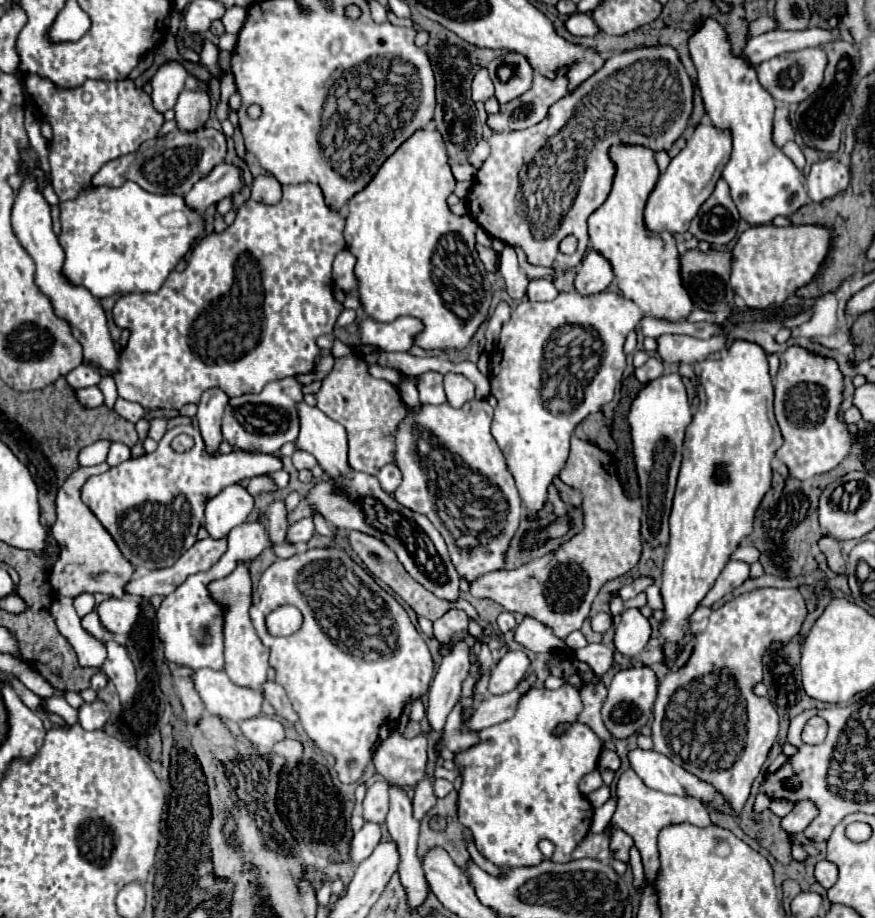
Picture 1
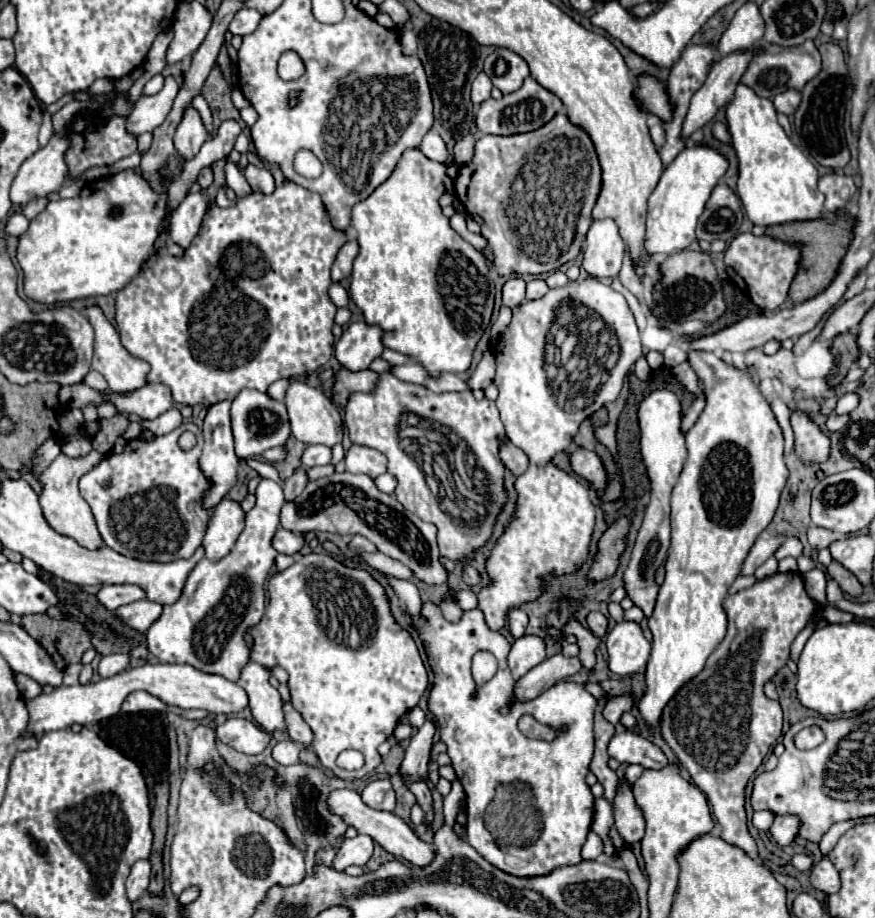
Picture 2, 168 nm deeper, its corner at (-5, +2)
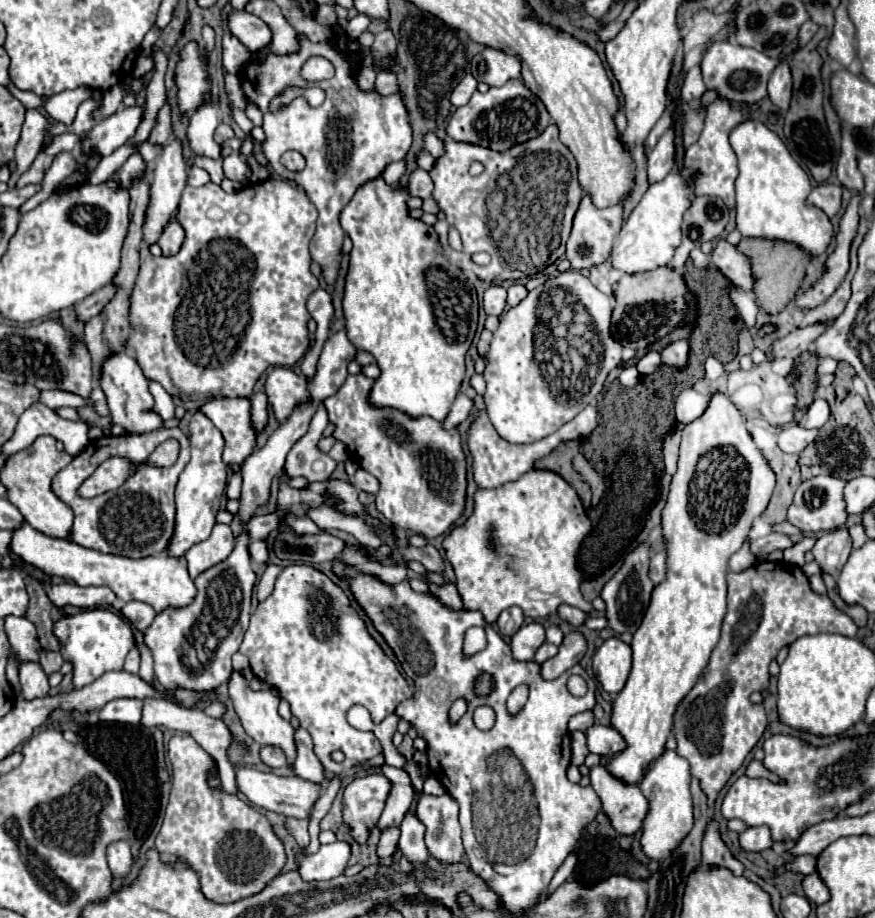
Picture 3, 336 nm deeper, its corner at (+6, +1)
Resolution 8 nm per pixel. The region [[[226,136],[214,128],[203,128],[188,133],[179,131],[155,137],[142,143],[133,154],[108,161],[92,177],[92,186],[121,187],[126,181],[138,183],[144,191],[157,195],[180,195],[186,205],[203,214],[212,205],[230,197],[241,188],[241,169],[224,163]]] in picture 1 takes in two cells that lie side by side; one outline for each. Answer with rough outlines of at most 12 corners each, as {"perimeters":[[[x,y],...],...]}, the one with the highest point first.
{"perimeters":[[[179,131],[108,161],[92,186],[184,195],[223,163],[226,136]],[[219,163],[184,195],[203,214],[238,192],[241,169]]]}

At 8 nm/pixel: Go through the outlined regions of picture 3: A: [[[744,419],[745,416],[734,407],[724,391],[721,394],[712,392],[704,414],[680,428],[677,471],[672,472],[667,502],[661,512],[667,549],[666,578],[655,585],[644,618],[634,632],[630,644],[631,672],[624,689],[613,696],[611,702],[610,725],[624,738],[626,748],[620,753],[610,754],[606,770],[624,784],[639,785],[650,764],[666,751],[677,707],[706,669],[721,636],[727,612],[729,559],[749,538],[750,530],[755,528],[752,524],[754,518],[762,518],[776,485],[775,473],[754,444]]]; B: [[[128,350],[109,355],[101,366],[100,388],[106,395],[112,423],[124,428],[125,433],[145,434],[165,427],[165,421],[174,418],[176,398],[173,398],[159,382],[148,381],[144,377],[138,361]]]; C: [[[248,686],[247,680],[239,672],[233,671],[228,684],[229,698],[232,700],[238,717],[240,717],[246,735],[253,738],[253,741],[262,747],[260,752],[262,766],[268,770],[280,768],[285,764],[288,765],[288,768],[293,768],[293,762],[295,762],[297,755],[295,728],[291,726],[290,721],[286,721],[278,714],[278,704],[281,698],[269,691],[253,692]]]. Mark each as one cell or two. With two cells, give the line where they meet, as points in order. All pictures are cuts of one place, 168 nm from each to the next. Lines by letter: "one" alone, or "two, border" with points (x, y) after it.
A: one
B: two, border (149, 381), (148, 391), (153, 397), (154, 402), (152, 408), (164, 421)
C: two, border (262, 747), (264, 745), (278, 747), (283, 752), (287, 763)

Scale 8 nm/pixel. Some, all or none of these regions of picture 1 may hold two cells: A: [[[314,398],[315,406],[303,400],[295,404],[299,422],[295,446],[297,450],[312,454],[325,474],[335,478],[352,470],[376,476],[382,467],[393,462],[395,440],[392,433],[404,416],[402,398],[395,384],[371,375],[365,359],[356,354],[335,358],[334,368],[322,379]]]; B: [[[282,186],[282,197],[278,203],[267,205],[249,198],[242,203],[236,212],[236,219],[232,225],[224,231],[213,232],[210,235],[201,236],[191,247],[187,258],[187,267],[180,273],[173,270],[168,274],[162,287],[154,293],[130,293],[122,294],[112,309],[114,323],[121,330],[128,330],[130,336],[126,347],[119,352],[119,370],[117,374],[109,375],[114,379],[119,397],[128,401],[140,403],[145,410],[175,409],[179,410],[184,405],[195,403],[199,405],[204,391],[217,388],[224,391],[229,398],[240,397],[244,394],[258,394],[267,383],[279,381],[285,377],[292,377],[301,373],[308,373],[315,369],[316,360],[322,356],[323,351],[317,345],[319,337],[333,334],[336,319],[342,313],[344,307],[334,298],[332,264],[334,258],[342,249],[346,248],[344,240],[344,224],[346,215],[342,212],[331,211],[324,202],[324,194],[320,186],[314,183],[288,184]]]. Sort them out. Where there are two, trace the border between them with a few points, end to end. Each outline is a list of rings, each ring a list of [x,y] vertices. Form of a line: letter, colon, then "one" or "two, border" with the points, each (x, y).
A: two, border (315, 406), (336, 420), (345, 430), (347, 441), (346, 461), (350, 469)
B: one

